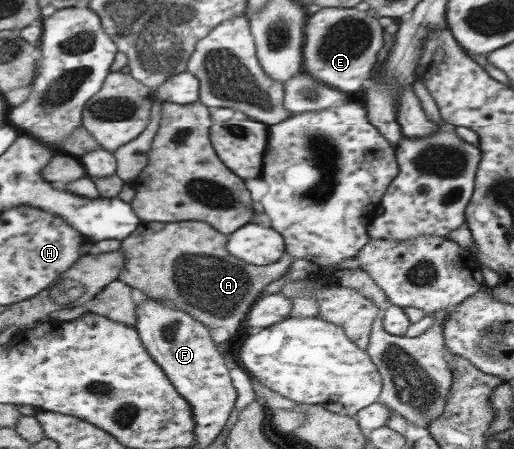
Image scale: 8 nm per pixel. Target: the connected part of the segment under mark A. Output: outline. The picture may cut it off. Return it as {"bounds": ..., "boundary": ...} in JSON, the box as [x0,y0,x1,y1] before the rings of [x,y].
{"bounds":[118,221,295,346],"boundary":[[[143,221],[140,229],[122,242],[127,262],[118,280],[151,298],[172,301],[181,311],[202,323],[225,328],[230,334],[227,344],[230,346],[245,318],[245,312],[257,301],[263,286],[285,276],[295,258],[287,255],[263,266],[247,264],[231,256],[227,250],[229,240],[229,235],[205,222]]]}

